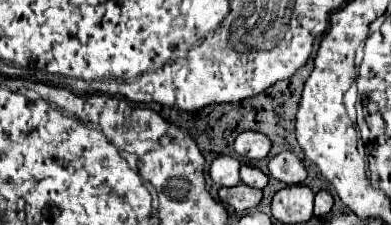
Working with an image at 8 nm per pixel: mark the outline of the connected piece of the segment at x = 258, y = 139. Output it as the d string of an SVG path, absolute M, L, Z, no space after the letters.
M243 131L237 135L235 139L235 151L241 157L253 159L253 161L261 161L267 157L271 149L271 141L267 135L259 133L259 131Z

